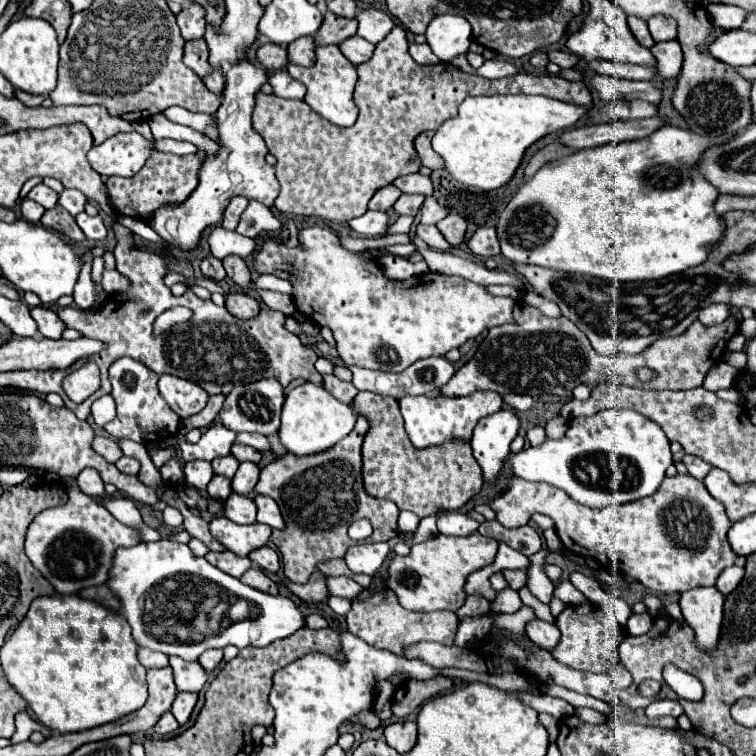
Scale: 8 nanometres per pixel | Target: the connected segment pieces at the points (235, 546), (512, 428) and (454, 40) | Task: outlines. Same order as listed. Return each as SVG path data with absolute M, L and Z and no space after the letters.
M223 515L213 517L209 527L217 541L221 541L235 555L243 555L243 557L247 557L253 549L267 545L273 531L269 525L263 525L263 523L237 525Z
M509 409L483 417L475 427L471 449L489 485L497 485L497 481L505 477L505 459L511 453L509 445L517 437L517 431L519 419Z
M437 15L427 27L427 43L433 53L449 63L469 51L471 25L459 15Z

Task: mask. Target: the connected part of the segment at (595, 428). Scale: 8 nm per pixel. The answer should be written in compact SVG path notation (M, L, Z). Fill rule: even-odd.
M607 409L591 417L575 417L569 421L565 437L547 437L537 447L509 455L509 467L517 477L549 483L563 489L573 501L593 509L623 505L653 495L665 479L669 465L671 449L663 429L631 409Z

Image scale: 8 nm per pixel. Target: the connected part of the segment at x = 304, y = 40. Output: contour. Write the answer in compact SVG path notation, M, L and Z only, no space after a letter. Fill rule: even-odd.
M301 37L293 41L293 45L289 45L289 61L295 65L311 67L315 63L315 49L317 45L313 37Z

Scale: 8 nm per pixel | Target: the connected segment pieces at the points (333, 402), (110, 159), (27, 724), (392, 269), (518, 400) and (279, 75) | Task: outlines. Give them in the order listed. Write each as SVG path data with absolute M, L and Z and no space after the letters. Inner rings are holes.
M305 383L301 387L291 389L285 397L279 437L281 437L281 443L289 449L289 453L299 455L299 457L313 455L313 453L333 447L345 435L349 435L355 425L355 419L357 415L353 413L351 405L341 403L339 399L335 399L329 391L325 391L319 385Z
M117 133L93 147L87 161L101 177L133 177L151 151L155 151L155 141L145 139L141 133Z
M21 711L21 713L17 713L17 715L15 715L15 723L17 723L17 731L15 731L15 735L11 737L11 741L13 741L13 743L27 741L27 739L29 739L29 735L31 735L33 731L41 731L45 737L51 737L51 735L53 735L53 731L51 731L51 729L47 729L45 725L37 723L35 719L31 719L31 717L29 717L29 713L25 713L25 711Z
M391 253L385 255L385 257L381 257L379 261L381 261L381 265L383 265L383 269L385 269L385 275L387 275L389 279L401 279L401 281L403 281L403 279L417 277L417 275L429 271L429 267L427 267L425 261L413 263L413 261L405 259L405 257L391 255Z
M507 394L503 396L503 401L510 408L522 412L526 411L533 405L533 399L529 395L521 395L521 394Z
M275 71L269 77L269 83L273 85L273 91L277 97L285 97L285 99L303 99L307 89L301 81L293 79L287 71Z

